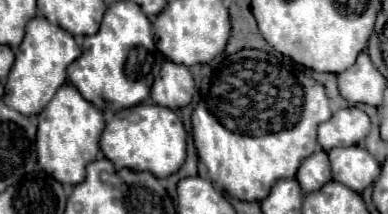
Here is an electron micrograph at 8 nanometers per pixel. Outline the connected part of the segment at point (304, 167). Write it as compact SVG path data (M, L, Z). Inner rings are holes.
M316 151L314 155L310 155L306 161L302 161L296 179L302 185L304 193L312 193L312 191L320 189L324 183L328 183L332 179L328 155L324 151Z

